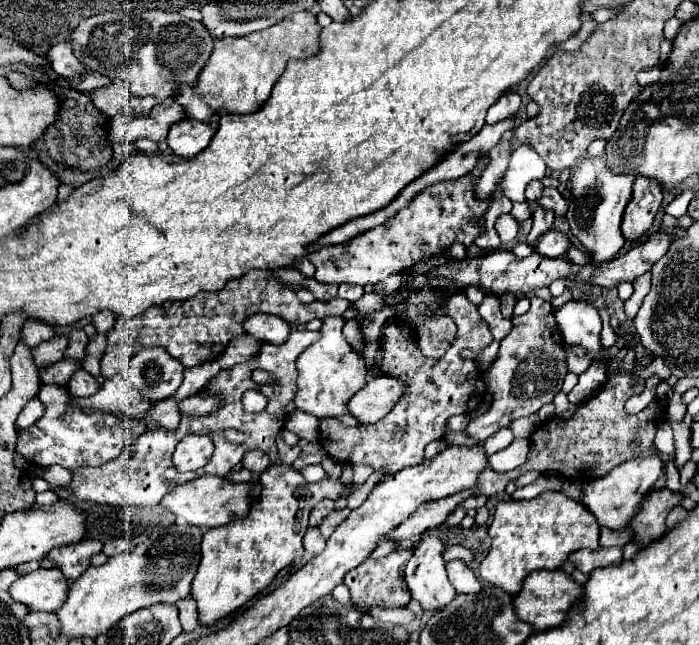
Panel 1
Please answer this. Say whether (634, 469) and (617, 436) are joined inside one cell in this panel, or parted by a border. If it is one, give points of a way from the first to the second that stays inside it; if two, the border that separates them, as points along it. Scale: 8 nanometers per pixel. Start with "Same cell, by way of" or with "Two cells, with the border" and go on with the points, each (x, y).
Two cells, with the border (583, 482), (603, 477), (626, 459), (657, 455), (665, 465)

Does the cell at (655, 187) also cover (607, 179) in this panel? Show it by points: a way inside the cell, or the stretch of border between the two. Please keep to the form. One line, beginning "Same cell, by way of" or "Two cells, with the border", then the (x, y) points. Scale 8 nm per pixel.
Two cells, with the border (626, 241), (621, 230), (621, 224), (625, 208), (632, 198), (632, 189), (638, 175)

